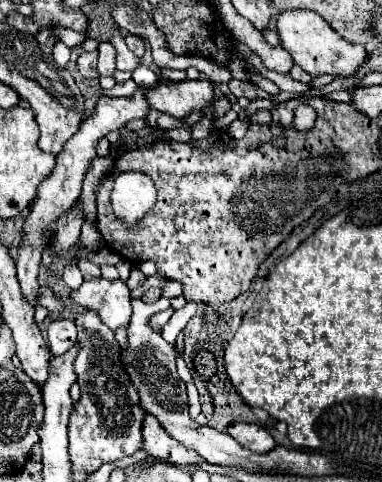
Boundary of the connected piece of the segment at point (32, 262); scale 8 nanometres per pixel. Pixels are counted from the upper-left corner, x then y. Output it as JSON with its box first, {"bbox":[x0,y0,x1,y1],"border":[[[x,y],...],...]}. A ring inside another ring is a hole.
{"bbox":[16,88,150,304],"border":[[[138,88],[132,96],[126,98],[108,98],[108,96],[100,96],[92,116],[88,116],[78,134],[74,134],[74,138],[70,138],[70,142],[66,142],[64,150],[56,156],[56,168],[54,172],[38,186],[38,194],[32,202],[30,214],[24,222],[24,234],[20,238],[20,246],[18,246],[18,260],[16,260],[16,268],[18,268],[18,282],[22,288],[24,298],[34,304],[36,302],[36,292],[38,292],[38,268],[40,268],[40,254],[46,248],[46,240],[50,238],[50,232],[56,230],[56,222],[62,214],[66,214],[66,210],[70,210],[74,206],[74,200],[78,200],[80,192],[82,192],[82,182],[84,176],[88,172],[88,166],[92,164],[92,160],[98,156],[96,154],[96,144],[100,138],[104,138],[108,132],[120,130],[128,120],[134,118],[144,118],[150,110],[150,104],[146,100],[146,88]]]}

